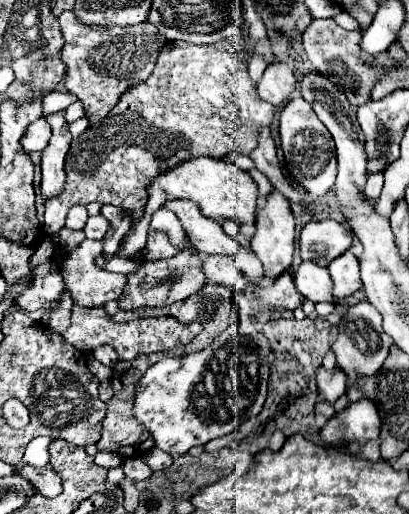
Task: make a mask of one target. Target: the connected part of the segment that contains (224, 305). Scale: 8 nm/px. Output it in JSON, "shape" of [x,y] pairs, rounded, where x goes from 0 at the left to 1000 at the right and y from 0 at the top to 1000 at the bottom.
{"shape":[[[504,551],[469,578],[469,586],[484,589],[479,621],[494,628],[494,648],[484,648],[484,656],[474,656],[474,663],[465,663],[460,671],[430,679],[430,687],[465,687],[509,675],[523,656],[557,636],[557,621],[577,617],[572,570],[548,554]]]}

